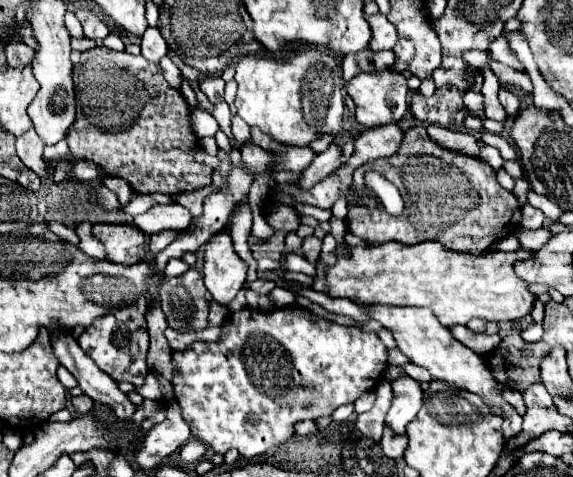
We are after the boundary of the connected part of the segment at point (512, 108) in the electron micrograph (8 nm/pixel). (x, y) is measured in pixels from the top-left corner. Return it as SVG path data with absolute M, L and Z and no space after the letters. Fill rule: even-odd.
M503 88L499 90L499 102L503 104L509 116L515 116L519 112L519 98L513 96L509 90L503 90Z

